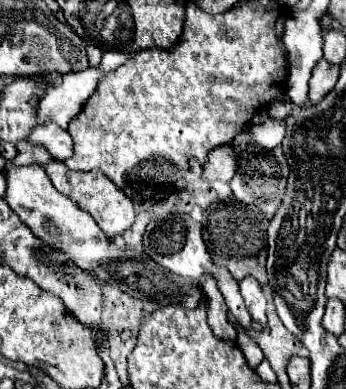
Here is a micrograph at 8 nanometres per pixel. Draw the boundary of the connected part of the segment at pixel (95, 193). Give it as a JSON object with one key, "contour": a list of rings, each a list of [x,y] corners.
{"contour":[[[51,160],[49,164],[45,164],[45,172],[51,178],[53,186],[73,198],[75,202],[79,202],[79,206],[83,210],[87,210],[95,222],[99,224],[99,228],[109,236],[109,238],[117,238],[119,234],[123,234],[127,228],[131,228],[135,214],[133,214],[133,204],[129,200],[129,196],[125,196],[121,190],[117,190],[117,186],[101,172],[101,170],[89,170],[89,172],[73,172],[69,170],[63,162],[59,160]]]}

